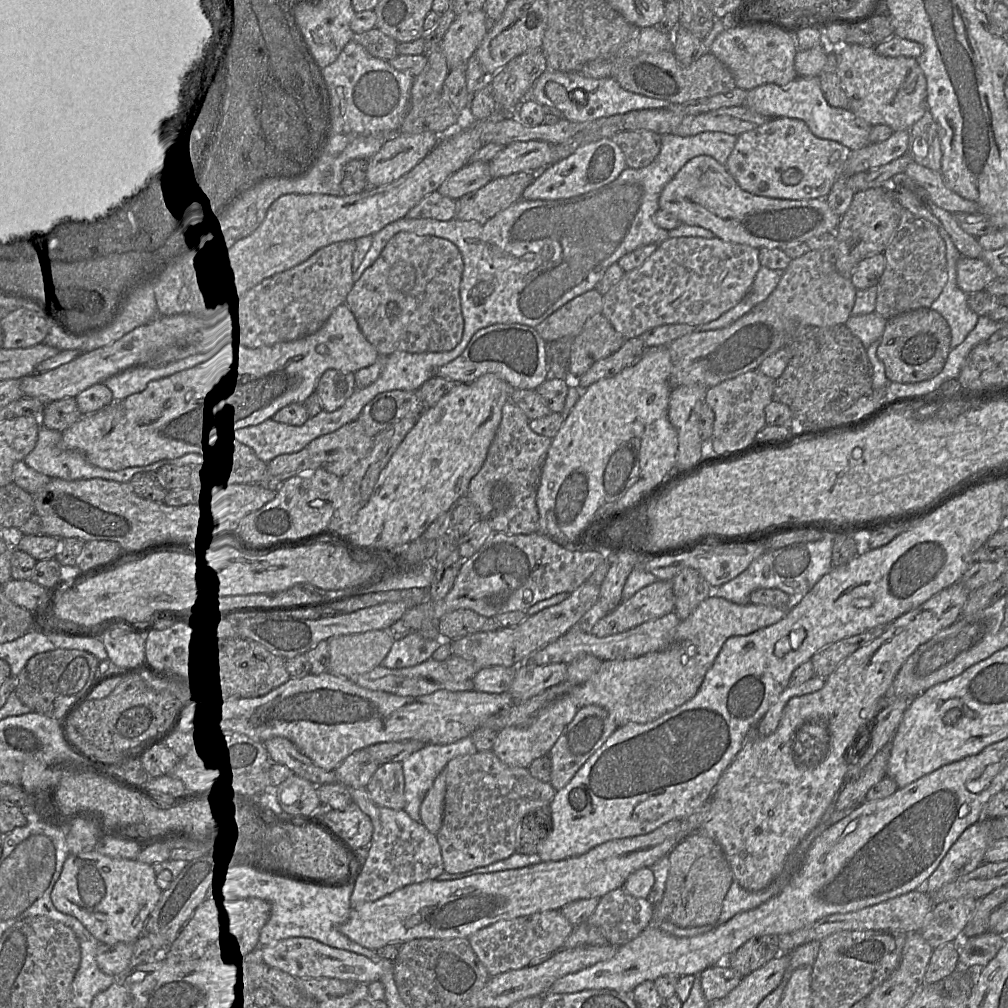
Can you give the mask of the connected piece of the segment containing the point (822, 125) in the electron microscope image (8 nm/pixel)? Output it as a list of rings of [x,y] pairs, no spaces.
[[[797,77],[790,84],[764,84],[747,91],[744,105],[768,118],[787,117],[806,123],[818,138],[836,141],[854,151],[867,146],[872,126],[857,117],[850,109],[832,107],[823,96],[819,77]]]

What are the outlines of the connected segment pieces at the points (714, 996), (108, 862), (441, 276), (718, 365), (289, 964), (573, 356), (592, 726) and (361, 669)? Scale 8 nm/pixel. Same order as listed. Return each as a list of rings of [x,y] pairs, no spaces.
[[[720,963],[708,967],[698,975],[703,994],[708,1002],[720,999],[729,994],[742,980],[742,975]]]
[[[93,849],[68,854],[52,888],[51,901],[58,911],[77,918],[101,944],[114,945],[119,942],[133,943],[141,936],[144,924],[160,899],[161,892],[156,884],[152,865],[137,859],[112,858]]]
[[[399,232],[354,283],[345,303],[367,340],[380,355],[396,351],[446,352],[462,339],[464,320],[460,282],[464,262],[449,240],[431,235]]]
[[[833,249],[809,250],[791,260],[777,287],[765,301],[735,322],[720,329],[693,331],[668,344],[672,362],[671,389],[685,385],[710,388],[756,370],[767,357],[790,344],[799,326],[845,324],[851,316],[856,293],[851,276],[837,272]]]
[[[305,937],[288,938],[272,946],[263,947],[260,951],[260,959],[266,965],[280,969],[295,978],[337,978],[363,984],[380,980],[384,972],[392,967],[392,961],[389,959],[373,960]]]
[[[602,313],[589,318],[570,348],[569,375],[579,378],[597,361],[616,352],[625,342]]]
[[[587,705],[580,708],[548,754],[552,763],[549,782],[554,789],[557,791],[567,785],[581,766],[617,728],[618,725],[614,718],[605,708],[598,705]]]
[[[388,630],[332,637],[329,672],[346,678],[370,672],[381,665],[393,642]]]

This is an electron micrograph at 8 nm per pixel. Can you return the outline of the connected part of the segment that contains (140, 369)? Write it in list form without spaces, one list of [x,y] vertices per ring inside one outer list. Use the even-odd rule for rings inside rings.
[[[196,351],[191,356],[171,362],[161,367],[138,365],[107,379],[103,384],[111,391],[114,400],[122,400],[128,396],[142,392],[149,382],[178,371],[193,367],[200,362],[204,351]]]

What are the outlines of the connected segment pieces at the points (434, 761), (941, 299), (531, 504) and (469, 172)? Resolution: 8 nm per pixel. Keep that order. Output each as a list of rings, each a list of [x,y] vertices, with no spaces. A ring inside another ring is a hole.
[[[468,736],[446,745],[427,744],[405,758],[402,761],[406,800],[404,811],[413,820],[421,822],[421,804],[447,763],[457,756],[476,752],[472,738]]]
[[[938,227],[946,245],[947,281],[937,299],[929,308],[937,311],[948,323],[951,331],[950,348],[956,348],[975,328],[979,315],[968,305],[968,294],[957,284],[957,262],[961,253],[943,227]]]
[[[511,400],[502,408],[502,418],[480,471],[471,479],[467,495],[492,530],[506,534],[539,531],[537,490],[552,439],[535,433],[523,410]]]
[[[476,161],[450,175],[438,188],[440,194],[457,200],[492,180],[489,162]]]

